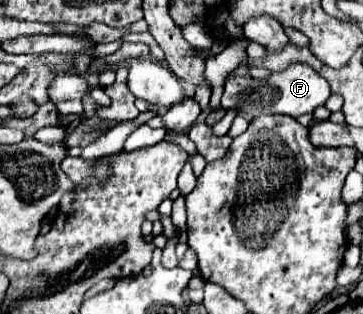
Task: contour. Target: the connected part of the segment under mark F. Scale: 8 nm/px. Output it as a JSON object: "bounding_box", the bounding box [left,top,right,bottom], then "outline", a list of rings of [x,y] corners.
{"bounding_box":[221,63,331,121],"outline":[[[295,63],[279,73],[271,73],[267,79],[255,79],[251,75],[229,75],[221,97],[221,107],[227,111],[235,109],[237,115],[245,117],[247,121],[259,115],[273,115],[273,113],[299,117],[303,113],[313,113],[313,109],[323,105],[329,95],[331,95],[329,83],[323,77],[319,77],[309,65]]]}

